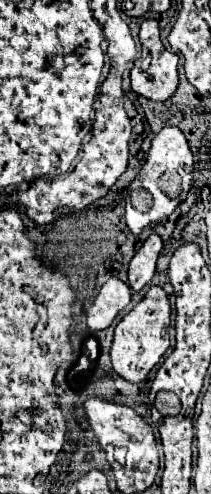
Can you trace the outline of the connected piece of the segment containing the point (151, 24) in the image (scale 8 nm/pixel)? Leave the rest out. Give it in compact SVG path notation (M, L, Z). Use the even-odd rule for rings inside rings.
M145 20L139 32L141 58L131 70L131 88L149 100L167 100L173 96L177 78L177 54L167 52L159 38L157 20Z

